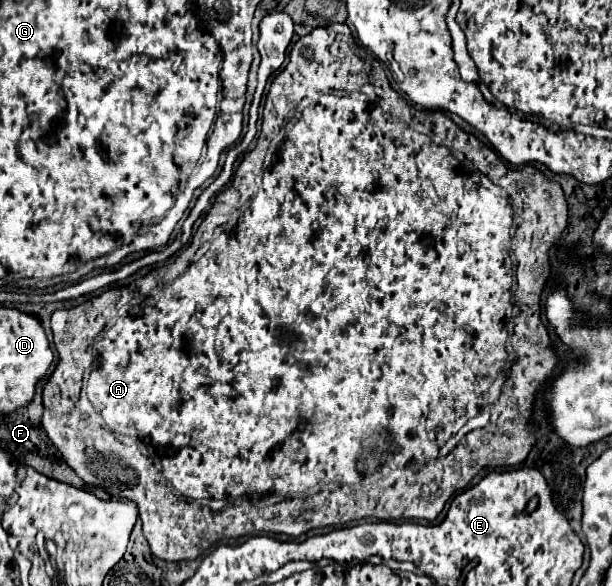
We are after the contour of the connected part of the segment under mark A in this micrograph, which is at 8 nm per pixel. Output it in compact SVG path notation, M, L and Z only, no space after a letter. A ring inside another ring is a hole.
M329 24L329 26L319 26L315 28L311 34L299 38L289 54L289 64L285 66L283 72L277 74L277 78L271 84L271 90L267 94L265 106L263 106L263 130L257 138L257 144L251 152L245 152L239 168L235 170L235 178L231 182L231 186L227 190L223 190L213 206L207 210L205 220L201 222L199 230L195 232L195 236L191 238L191 242L185 246L185 250L181 250L181 254L177 254L177 258L173 262L163 264L161 268L155 268L153 272L149 272L145 278L135 280L131 286L127 288L109 288L105 290L105 294L93 296L91 300L83 302L81 306L69 308L69 310L55 310L51 316L51 330L53 330L53 344L55 350L59 352L59 362L53 370L53 374L45 380L43 384L43 406L45 406L45 416L41 420L41 426L45 428L49 440L55 444L55 448L61 452L63 460L77 472L77 476L85 482L91 484L95 488L103 488L107 490L111 496L115 498L127 498L133 500L139 508L139 518L143 522L143 534L151 546L151 552L161 558L161 560L173 560L173 562L181 562L181 560L195 560L197 556L201 556L205 550L209 550L211 546L215 546L219 540L229 540L229 538L241 538L241 536L253 536L253 534L287 534L287 536L301 536L313 528L325 528L325 526L339 526L339 524L347 524L353 520L363 520L363 518L376 518L377 520L428 520L434 521L441 510L445 508L447 500L465 490L465 486L471 482L473 476L479 474L481 468L495 468L495 466L515 466L521 464L529 450L535 444L535 436L531 434L531 426L527 424L531 420L531 408L533 408L533 400L537 390L541 390L541 386L545 382L551 380L551 372L555 368L555 352L549 346L549 332L543 326L541 318L539 318L539 296L541 290L549 278L549 252L553 248L551 240L559 238L559 234L565 230L567 226L567 202L563 196L563 190L557 182L547 180L539 170L531 168L531 166L519 166L519 168L507 168L507 164L487 146L483 144L479 138L471 133L465 132L458 127L446 114L439 111L423 112L427 116L419 118L419 110L411 108L391 86L389 80L385 76L385 72L379 68L379 62L373 60L371 56L361 54L361 46L357 46L355 38L351 36L351 30L347 24ZM491 180L495 184L499 184L501 188L507 190L509 198L505 192L497 192L491 188ZM547 226L555 226L555 230L559 230L559 234L549 234ZM509 246L513 256L517 258L517 268L515 268L515 276L517 276L517 288L511 296L511 284L513 284L513 264L509 258ZM513 300L515 306L519 306L519 314L515 316L515 332L511 338L511 346L515 352L513 358L513 368L509 370L501 396L499 400L493 404L491 408L491 420L489 406L487 404L487 390L491 386L491 378L497 378L497 374L503 370L505 360L507 360L507 352L505 352L505 342L509 338L509 334L505 332L505 322L511 316L513 310Z

